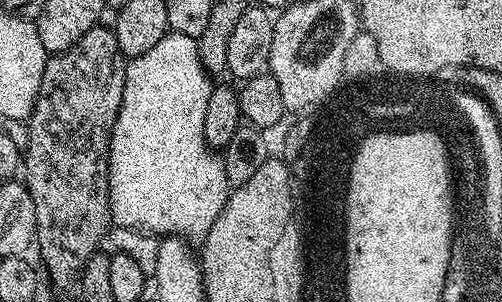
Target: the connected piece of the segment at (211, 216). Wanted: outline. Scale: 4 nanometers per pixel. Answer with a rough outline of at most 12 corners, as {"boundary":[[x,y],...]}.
{"boundary":[[196,38],[127,62],[113,222],[203,242],[230,186],[176,109],[212,90]]}

